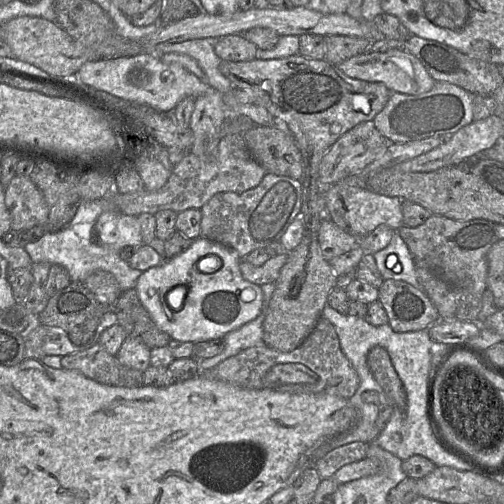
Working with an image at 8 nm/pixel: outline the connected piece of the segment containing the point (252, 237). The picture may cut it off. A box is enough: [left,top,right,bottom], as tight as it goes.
[200,173,304,259]

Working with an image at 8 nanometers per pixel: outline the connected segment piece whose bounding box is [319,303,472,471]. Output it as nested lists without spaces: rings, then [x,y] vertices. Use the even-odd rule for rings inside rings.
[[[328,303],[322,310],[322,317],[334,326],[338,335],[340,348],[358,374],[359,387],[349,399],[357,410],[357,423],[348,432],[335,437],[319,450],[319,458],[331,450],[351,442],[375,443],[397,458],[405,460],[414,455],[423,456],[436,466],[448,466],[457,470],[472,471],[471,466],[443,450],[435,441],[426,418],[426,392],[429,381],[437,366],[451,352],[466,349],[465,344],[444,344],[433,341],[427,329],[411,332],[395,332],[388,325],[372,326],[364,319],[340,314]],[[374,346],[387,350],[391,363],[400,378],[407,396],[404,410],[394,408],[376,382],[367,366],[367,355]]]

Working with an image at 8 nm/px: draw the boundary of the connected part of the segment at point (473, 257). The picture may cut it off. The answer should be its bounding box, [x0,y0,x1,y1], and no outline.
[398,214,499,321]

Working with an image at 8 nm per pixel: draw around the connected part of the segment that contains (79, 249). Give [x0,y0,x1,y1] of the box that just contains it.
[23,198,144,292]

